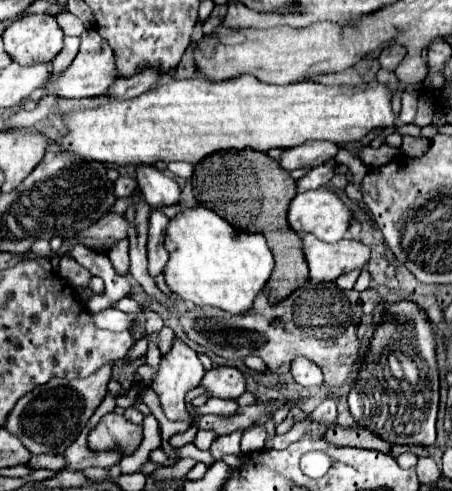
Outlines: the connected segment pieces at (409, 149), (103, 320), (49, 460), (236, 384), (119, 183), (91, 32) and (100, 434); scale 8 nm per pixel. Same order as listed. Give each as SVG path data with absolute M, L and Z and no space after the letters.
M403 136L401 151L408 157L415 158L422 156L429 148L430 140L420 136Z
M108 308L102 310L98 314L94 314L94 324L104 328L104 330L112 330L112 332L124 332L130 330L130 318L126 312L120 312L116 308Z
M42 454L42 456L32 456L30 466L32 468L48 468L48 470L60 470L64 466L62 462L62 454L54 456L54 454Z
M218 366L208 370L202 384L212 396L218 398L238 398L246 390L244 374L232 366Z
M124 174L124 176L120 176L120 178L114 182L114 192L116 192L118 198L124 198L124 196L132 194L136 188L138 188L136 178L130 176L130 174Z
M88 28L82 36L82 46L74 62L54 80L50 78L46 88L62 98L84 98L84 96L100 96L106 94L108 88L114 84L118 78L118 68L116 68L116 56L114 50L108 46L106 40L100 38L100 34L94 28Z
M106 414L98 426L88 434L88 448L94 452L118 450L124 456L130 456L142 442L142 426L132 424L120 414Z

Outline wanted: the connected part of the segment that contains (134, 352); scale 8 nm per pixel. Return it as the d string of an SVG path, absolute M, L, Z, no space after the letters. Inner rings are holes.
M143 336L140 340L138 340L128 354L125 356L130 362L133 362L142 354L146 353L148 349L148 336Z

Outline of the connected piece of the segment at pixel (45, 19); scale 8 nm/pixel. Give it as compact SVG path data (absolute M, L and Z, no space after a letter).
M26 14L2 34L6 52L18 64L50 62L62 50L62 38L62 28L48 14Z

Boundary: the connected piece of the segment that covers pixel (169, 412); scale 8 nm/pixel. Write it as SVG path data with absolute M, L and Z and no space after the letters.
M176 342L172 350L162 356L158 374L152 380L152 390L158 394L162 412L168 420L182 420L188 426L192 424L184 402L186 394L202 382L204 372L196 352L184 342Z

